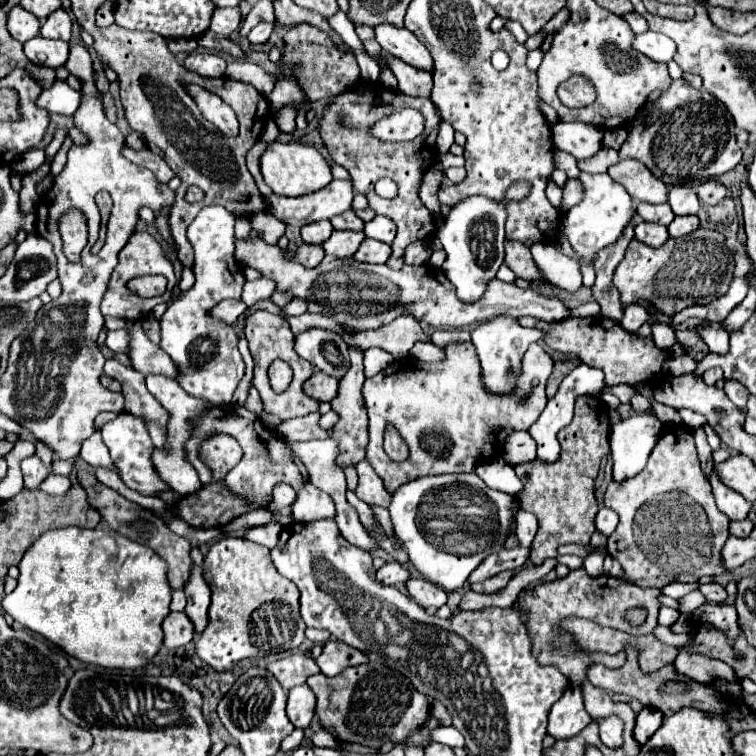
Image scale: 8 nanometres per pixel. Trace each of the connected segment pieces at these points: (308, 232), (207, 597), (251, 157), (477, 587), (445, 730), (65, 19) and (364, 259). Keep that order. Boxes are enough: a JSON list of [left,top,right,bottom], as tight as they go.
[[301,221,333,245],[185,567,211,635],[247,141,273,197],[471,571,513,593],[422,726,465,748],[41,9,71,41],[353,239,391,263]]

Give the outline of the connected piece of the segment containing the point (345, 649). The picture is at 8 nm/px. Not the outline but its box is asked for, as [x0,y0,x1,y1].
[317,641,367,677]

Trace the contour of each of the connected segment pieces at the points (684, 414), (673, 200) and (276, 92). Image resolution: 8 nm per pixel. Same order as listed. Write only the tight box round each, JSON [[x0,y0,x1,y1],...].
[[678,409,707,429],[669,185,699,215],[267,79,305,109]]

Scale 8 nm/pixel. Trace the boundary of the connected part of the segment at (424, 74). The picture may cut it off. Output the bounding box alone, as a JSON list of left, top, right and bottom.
[381,49,433,97]

